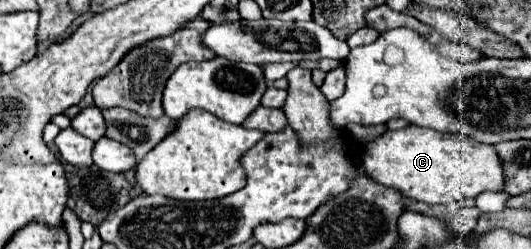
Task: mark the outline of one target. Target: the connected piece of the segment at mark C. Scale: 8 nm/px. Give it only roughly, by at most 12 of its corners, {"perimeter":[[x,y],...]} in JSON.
{"perimeter":[[413,124],[363,144],[375,182],[427,204],[503,190],[493,146]]}

